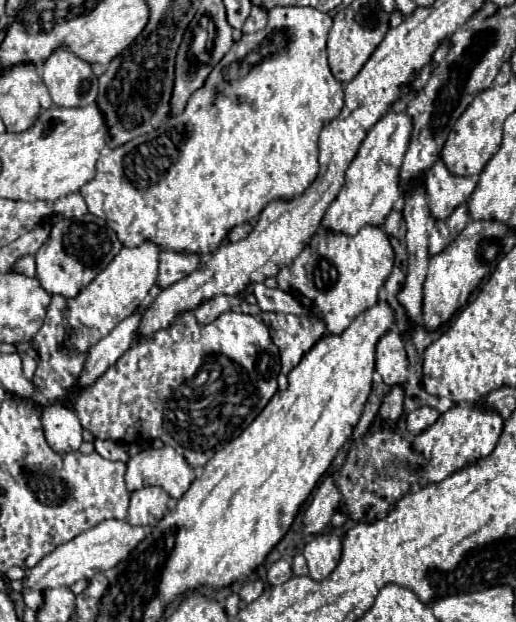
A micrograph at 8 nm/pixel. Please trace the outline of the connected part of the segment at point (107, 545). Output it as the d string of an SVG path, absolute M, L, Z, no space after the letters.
M105 519L105 521L85 529L83 533L79 533L69 543L63 543L55 551L45 555L29 571L27 587L39 589L39 591L47 591L47 589L53 589L53 587L63 587L63 585L69 587L69 585L85 579L85 577L91 579L95 573L115 567L147 535L149 535L149 527L133 527L127 519Z

